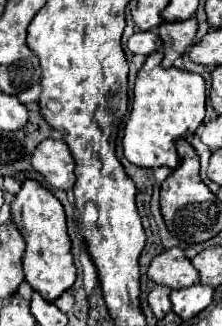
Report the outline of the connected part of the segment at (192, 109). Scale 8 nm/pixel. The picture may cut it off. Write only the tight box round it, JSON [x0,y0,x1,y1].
[122,32,206,170]

